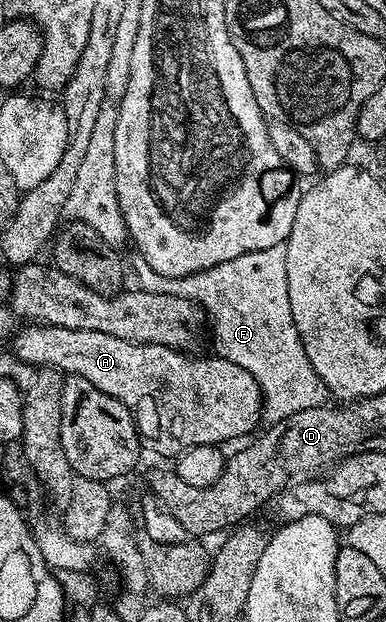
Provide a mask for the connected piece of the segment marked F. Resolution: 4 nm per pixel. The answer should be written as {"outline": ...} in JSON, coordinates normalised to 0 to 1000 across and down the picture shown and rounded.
{"outline":[[[741,394],[614,412],[604,418],[583,418],[583,424],[562,424],[508,441],[482,441],[474,447],[430,447],[370,424],[363,426],[358,458],[386,469],[456,473],[464,479],[484,479],[523,494],[544,516],[547,511],[557,516],[554,568],[583,579],[604,579],[604,585],[624,585],[624,592],[635,592],[635,598],[645,598],[645,605],[666,611],[671,625],[681,630],[676,672],[684,680],[725,678],[759,669],[759,662],[790,662],[790,656],[839,651],[837,614],[821,598],[811,598],[801,572],[790,572],[769,521],[759,521],[759,495],[749,495]]]}

